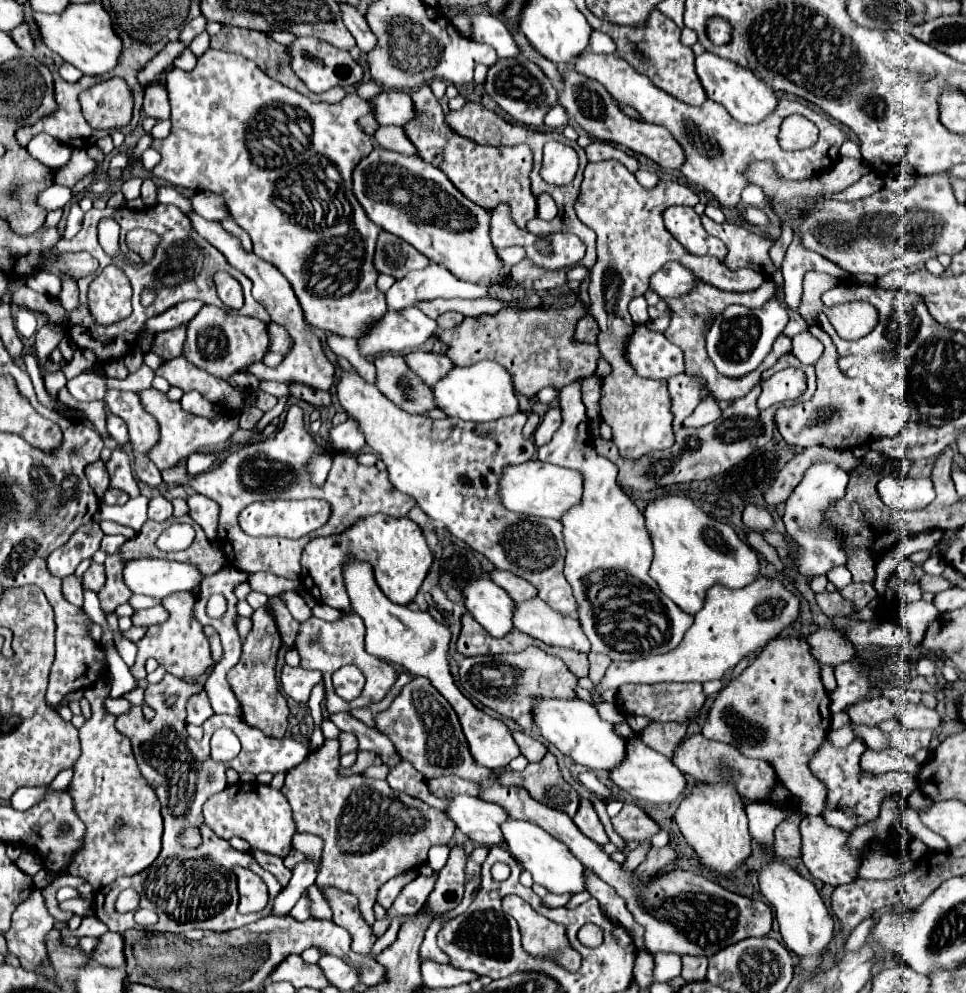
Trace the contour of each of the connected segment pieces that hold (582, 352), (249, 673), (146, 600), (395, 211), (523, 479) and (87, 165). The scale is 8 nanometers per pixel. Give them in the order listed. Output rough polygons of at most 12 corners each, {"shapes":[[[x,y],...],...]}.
{"shapes":[[[582,303],[506,307],[440,331],[458,367],[504,363],[516,391],[594,375]],[[268,605],[252,615],[228,683],[246,723],[284,737],[290,709],[278,691],[282,637]],[[132,595],[134,609],[146,609],[158,605],[162,599],[148,595]],[[374,149],[354,195],[470,283],[510,285],[490,211],[420,157]],[[538,459],[506,467],[510,511],[560,519],[582,501],[582,473]],[[84,149],[54,173],[54,183],[76,185],[94,169]]]}

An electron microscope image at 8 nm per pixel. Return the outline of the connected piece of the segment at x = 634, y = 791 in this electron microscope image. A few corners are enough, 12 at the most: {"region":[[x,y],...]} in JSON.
{"region":[[638,737],[610,779],[634,799],[680,803],[684,773]]}

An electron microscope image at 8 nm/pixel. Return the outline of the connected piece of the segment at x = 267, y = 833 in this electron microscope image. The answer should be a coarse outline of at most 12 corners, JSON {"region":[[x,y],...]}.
{"region":[[258,781],[204,805],[222,839],[286,857],[296,833],[286,797]]}

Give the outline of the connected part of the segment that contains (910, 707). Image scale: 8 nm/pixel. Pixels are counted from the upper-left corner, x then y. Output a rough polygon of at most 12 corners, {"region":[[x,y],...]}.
{"region":[[904,703],[900,719],[908,729],[938,729],[938,711]]}

